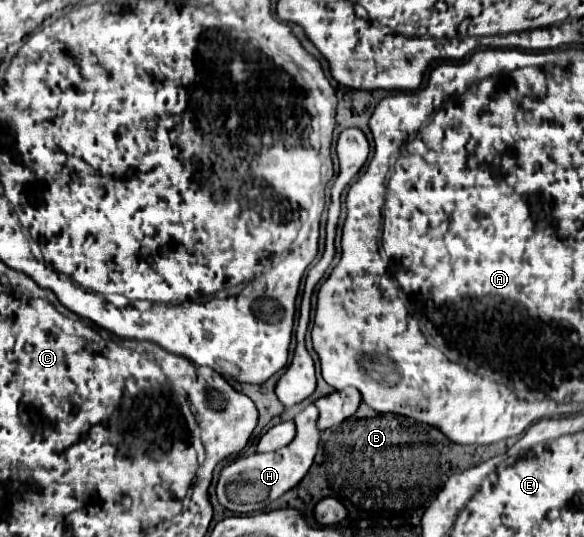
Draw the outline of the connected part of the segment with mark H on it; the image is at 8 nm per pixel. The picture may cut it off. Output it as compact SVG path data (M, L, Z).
M310 404L294 418L296 438L288 446L272 454L252 454L246 458L238 458L232 466L226 466L216 486L220 504L236 514L248 514L248 512L264 510L268 504L272 504L276 498L280 498L284 492L296 486L306 476L308 468L312 466L314 454L318 450L320 430L316 422L318 422L318 410L314 404Z

